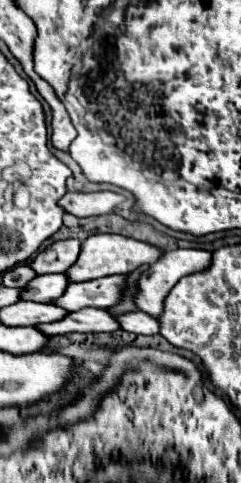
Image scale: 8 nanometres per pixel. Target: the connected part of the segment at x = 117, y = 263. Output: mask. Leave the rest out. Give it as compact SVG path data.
M111 233L91 235L89 239L83 241L81 253L79 253L79 259L75 261L75 265L71 265L71 269L67 269L67 281L83 283L83 281L99 279L99 277L109 277L109 275L127 275L127 273L135 271L141 265L155 263L161 257L161 253L163 253L161 249L157 249L149 243L135 241L131 237L111 235Z

